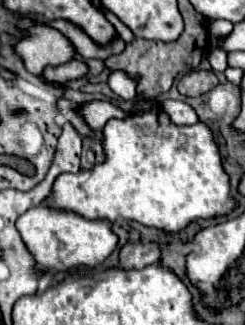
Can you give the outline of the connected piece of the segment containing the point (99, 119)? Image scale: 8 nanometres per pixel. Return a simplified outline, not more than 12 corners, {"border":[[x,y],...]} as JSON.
{"border":[[89,102],[81,114],[93,130],[123,114],[111,102]]}

